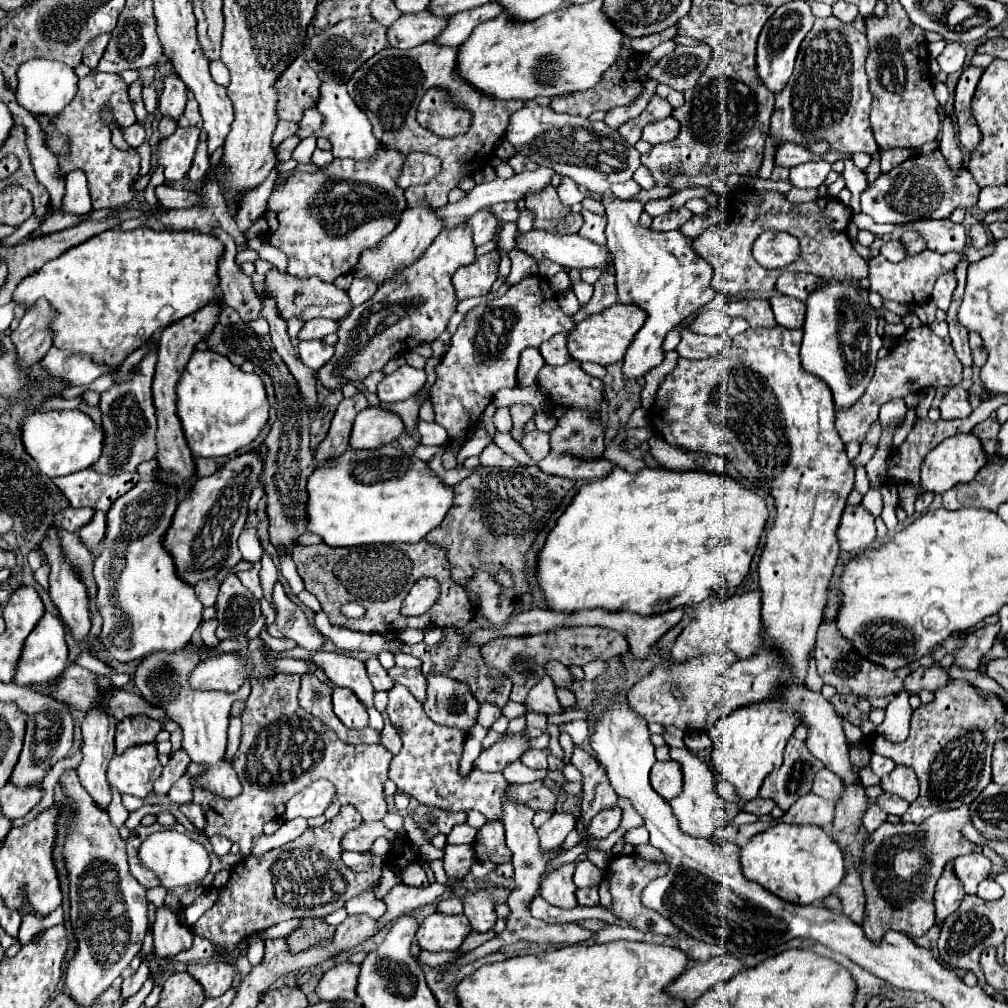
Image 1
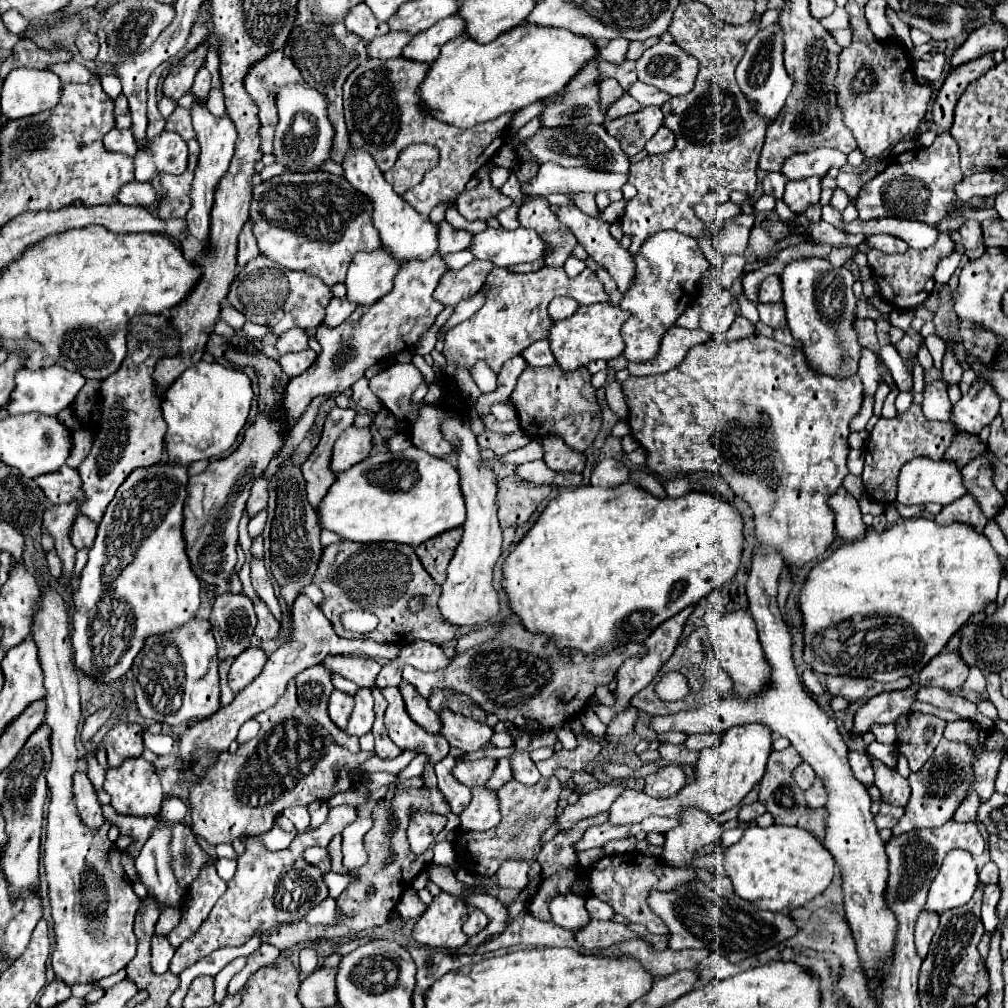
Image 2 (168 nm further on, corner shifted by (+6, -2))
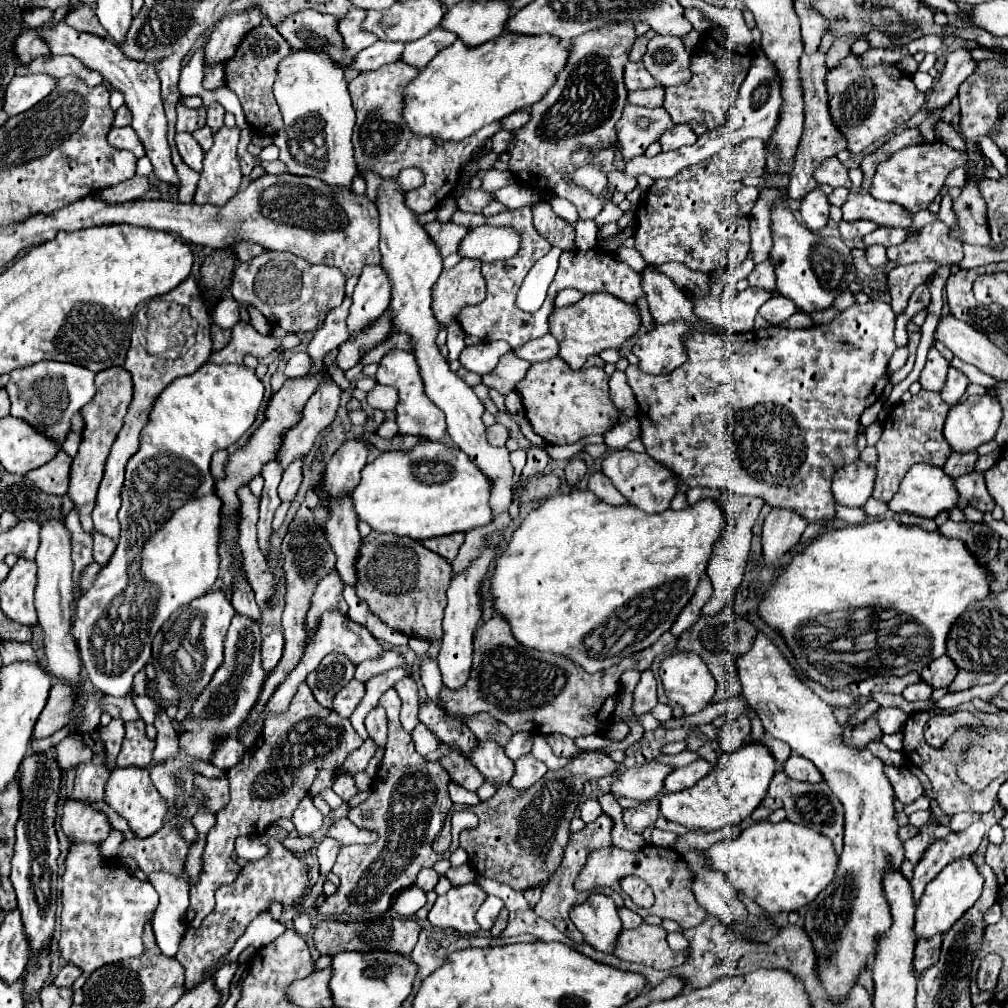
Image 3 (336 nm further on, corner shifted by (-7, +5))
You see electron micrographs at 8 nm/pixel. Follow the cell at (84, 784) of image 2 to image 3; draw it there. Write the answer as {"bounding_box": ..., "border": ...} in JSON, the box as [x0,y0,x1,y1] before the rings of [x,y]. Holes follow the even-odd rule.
{"bounding_box":[62,799,112,843],"border":[[[68,799],[62,807],[62,831],[70,843],[102,843],[112,827],[108,817],[96,813],[88,803]]]}

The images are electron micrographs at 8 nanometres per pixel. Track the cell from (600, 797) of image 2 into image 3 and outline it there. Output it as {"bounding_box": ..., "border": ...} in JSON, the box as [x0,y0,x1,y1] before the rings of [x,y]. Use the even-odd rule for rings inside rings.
{"bounding_box":[612,761,674,801],"border":[[[650,761],[640,767],[626,769],[612,783],[612,795],[624,795],[630,799],[648,801],[664,791],[664,779],[672,773],[674,767],[658,761]]]}

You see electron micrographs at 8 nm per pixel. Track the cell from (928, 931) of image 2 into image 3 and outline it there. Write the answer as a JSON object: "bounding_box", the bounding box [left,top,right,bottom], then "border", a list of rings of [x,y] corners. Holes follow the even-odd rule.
{"bounding_box":[914,935,942,973],"border":[[[934,935],[932,939],[924,941],[920,939],[916,943],[916,951],[914,951],[914,973],[922,973],[924,969],[932,967],[940,955],[940,945],[942,945],[942,935]]]}

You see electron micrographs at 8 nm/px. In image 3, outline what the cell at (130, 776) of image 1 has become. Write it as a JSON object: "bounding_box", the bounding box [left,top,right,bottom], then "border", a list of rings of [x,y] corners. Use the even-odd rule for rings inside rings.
{"bounding_box":[104,767,168,837],"border":[[[116,767],[106,783],[106,799],[104,799],[120,817],[124,817],[136,837],[148,837],[154,835],[162,825],[164,817],[168,815],[168,805],[162,799],[162,795],[156,791],[156,787],[150,781],[148,769],[138,767]]]}

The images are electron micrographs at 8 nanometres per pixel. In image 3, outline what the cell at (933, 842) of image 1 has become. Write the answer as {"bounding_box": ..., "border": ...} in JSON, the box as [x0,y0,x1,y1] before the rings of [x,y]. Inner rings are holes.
{"bounding_box":[912,821,986,901],"border":[[[976,821],[970,825],[966,831],[960,833],[950,833],[948,837],[932,843],[928,851],[924,853],[922,861],[914,869],[914,879],[912,879],[912,891],[914,899],[918,901],[924,893],[924,887],[952,861],[956,859],[968,859],[976,853],[978,845],[982,843],[986,835],[986,825],[982,821]]]}

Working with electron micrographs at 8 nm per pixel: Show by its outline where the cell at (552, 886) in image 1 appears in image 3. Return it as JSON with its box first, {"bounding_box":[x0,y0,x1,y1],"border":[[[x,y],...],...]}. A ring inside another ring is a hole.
{"bounding_box":[572,895,622,955],"border":[[[590,895],[586,903],[574,907],[572,923],[584,935],[584,941],[596,951],[614,955],[622,923],[614,901],[606,895]]]}

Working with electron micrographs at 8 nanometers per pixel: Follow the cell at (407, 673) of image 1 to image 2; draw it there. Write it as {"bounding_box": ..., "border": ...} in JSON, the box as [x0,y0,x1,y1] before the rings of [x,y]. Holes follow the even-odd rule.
{"bounding_box":[399,680,441,734],"border":[[[401,680],[399,690],[401,690],[401,694],[403,694],[405,708],[407,708],[409,716],[411,716],[421,728],[425,728],[427,732],[437,734],[439,728],[441,728],[439,716],[429,708],[429,704],[427,704],[425,698],[419,698],[419,692],[415,690],[415,686],[411,686],[407,680]]]}

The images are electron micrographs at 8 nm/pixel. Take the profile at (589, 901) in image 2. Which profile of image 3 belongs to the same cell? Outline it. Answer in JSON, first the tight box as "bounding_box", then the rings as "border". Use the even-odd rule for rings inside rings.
{"bounding_box":[618,907,642,929],"border":[[[626,907],[618,909],[618,915],[620,915],[620,919],[622,919],[622,927],[624,927],[624,929],[634,929],[634,927],[638,927],[638,925],[642,923],[642,917],[640,917],[638,913],[626,909]]]}

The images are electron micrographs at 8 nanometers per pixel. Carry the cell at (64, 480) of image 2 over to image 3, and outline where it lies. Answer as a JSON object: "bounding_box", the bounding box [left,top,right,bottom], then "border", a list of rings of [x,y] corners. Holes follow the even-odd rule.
{"bounding_box":[24,451,72,495],"border":[[[58,451],[44,467],[32,469],[24,477],[30,479],[40,491],[48,495],[66,495],[68,481],[70,481],[70,463],[72,457],[66,455],[64,451]]]}

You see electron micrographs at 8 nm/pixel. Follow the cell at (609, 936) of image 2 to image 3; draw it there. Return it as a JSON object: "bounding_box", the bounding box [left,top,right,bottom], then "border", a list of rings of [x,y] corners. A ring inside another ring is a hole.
{"bounding_box":[616,923,688,971],"border":[[[642,923],[636,929],[622,931],[618,937],[616,955],[624,961],[642,963],[646,967],[666,971],[682,965],[688,959],[686,951],[672,951],[666,943],[666,931],[662,927],[652,927]]]}

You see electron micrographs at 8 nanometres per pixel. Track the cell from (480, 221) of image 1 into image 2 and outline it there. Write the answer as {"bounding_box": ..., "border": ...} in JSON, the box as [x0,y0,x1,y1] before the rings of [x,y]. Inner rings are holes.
{"bounding_box":[439,222,471,254],"border":[[[449,222],[439,224],[439,252],[441,254],[451,254],[451,252],[461,252],[471,246],[471,234],[467,230],[457,230]]]}

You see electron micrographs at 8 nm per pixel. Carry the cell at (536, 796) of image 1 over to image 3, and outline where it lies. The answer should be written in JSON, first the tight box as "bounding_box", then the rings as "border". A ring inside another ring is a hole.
{"bounding_box":[460,751,618,891],"border":[[[582,751],[562,769],[548,771],[546,777],[524,791],[524,795],[518,795],[510,785],[500,787],[492,801],[488,801],[498,803],[498,809],[482,805],[474,807],[472,811],[478,813],[480,825],[476,829],[462,831],[460,835],[460,847],[468,853],[468,863],[476,873],[506,883],[516,891],[544,887],[548,877],[552,877],[552,871],[560,865],[564,847],[568,845],[570,821],[580,803],[584,783],[610,775],[618,767],[618,763],[600,751]],[[496,811],[502,815],[500,821],[496,821]]]}

